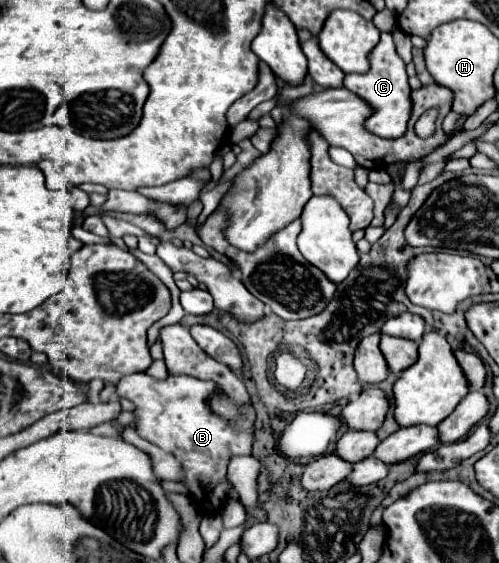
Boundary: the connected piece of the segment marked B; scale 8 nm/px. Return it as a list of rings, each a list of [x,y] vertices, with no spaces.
[[[147,372],[129,374],[119,380],[117,396],[127,398],[135,404],[133,430],[173,454],[183,466],[181,484],[189,490],[191,498],[203,512],[217,512],[229,498],[233,484],[227,478],[227,466],[233,456],[251,454],[255,410],[251,404],[239,406],[239,418],[225,420],[221,414],[211,410],[211,400],[225,396],[217,384],[209,380],[197,380],[193,376],[167,374],[165,380],[157,380]]]

